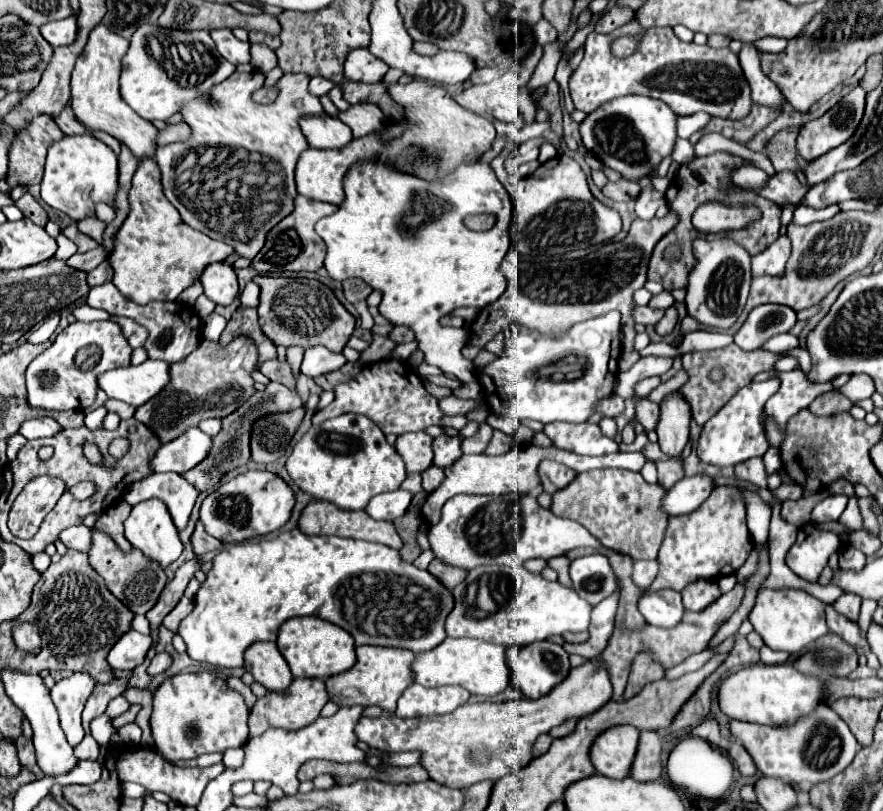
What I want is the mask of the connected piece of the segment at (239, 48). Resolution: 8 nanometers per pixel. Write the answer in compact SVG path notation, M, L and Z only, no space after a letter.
M214 29L212 39L214 39L216 47L218 47L218 53L226 61L230 61L234 65L250 63L250 43L236 39L230 29Z

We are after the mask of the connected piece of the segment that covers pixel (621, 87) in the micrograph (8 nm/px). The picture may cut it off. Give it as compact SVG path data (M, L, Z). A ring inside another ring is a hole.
M632 17L626 25L608 35L588 35L588 51L570 77L570 95L576 109L592 113L610 99L622 95L646 95L664 101L676 115L692 115L698 111L722 119L744 119L750 115L754 101L734 51L728 47L714 49L706 45L684 43L676 39L672 29L656 29L644 35L644 43L640 43L640 51L636 55L628 59L616 59L610 53L608 41L616 39L616 35L630 35L636 31L636 27L638 21Z

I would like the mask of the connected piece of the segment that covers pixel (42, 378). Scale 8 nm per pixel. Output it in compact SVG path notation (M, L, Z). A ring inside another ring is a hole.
M92 321L92 323L70 323L62 333L56 335L54 343L42 351L26 371L26 391L28 403L36 409L50 409L50 411L84 411L96 401L98 391L98 375L104 371L126 367L132 359L132 347L124 337L122 329L114 321ZM84 345L98 345L102 349L102 361L90 369L80 371L74 367L74 355Z

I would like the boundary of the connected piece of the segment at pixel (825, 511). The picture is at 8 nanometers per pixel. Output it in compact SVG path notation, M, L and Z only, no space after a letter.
M830 495L830 497L822 499L822 501L812 509L812 521L814 521L814 523L838 521L838 517L842 515L846 503L848 503L848 497L846 497L846 495Z

